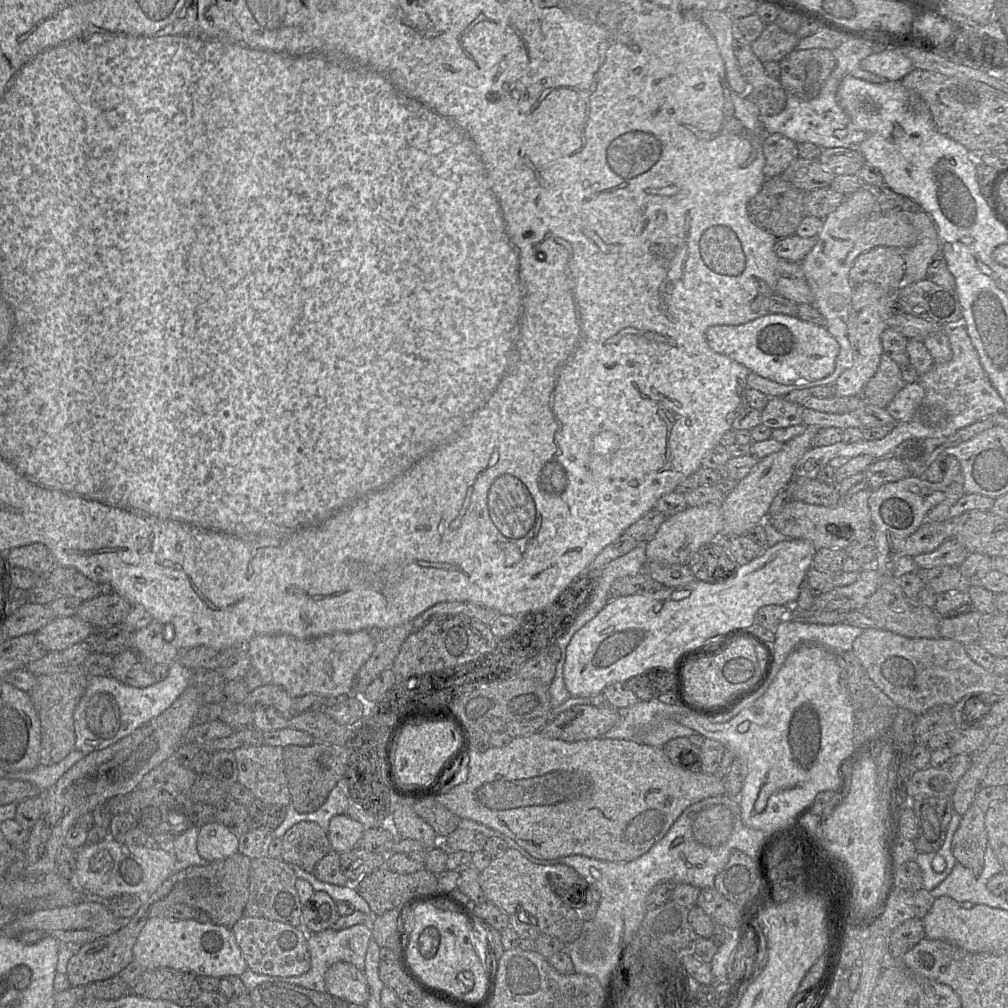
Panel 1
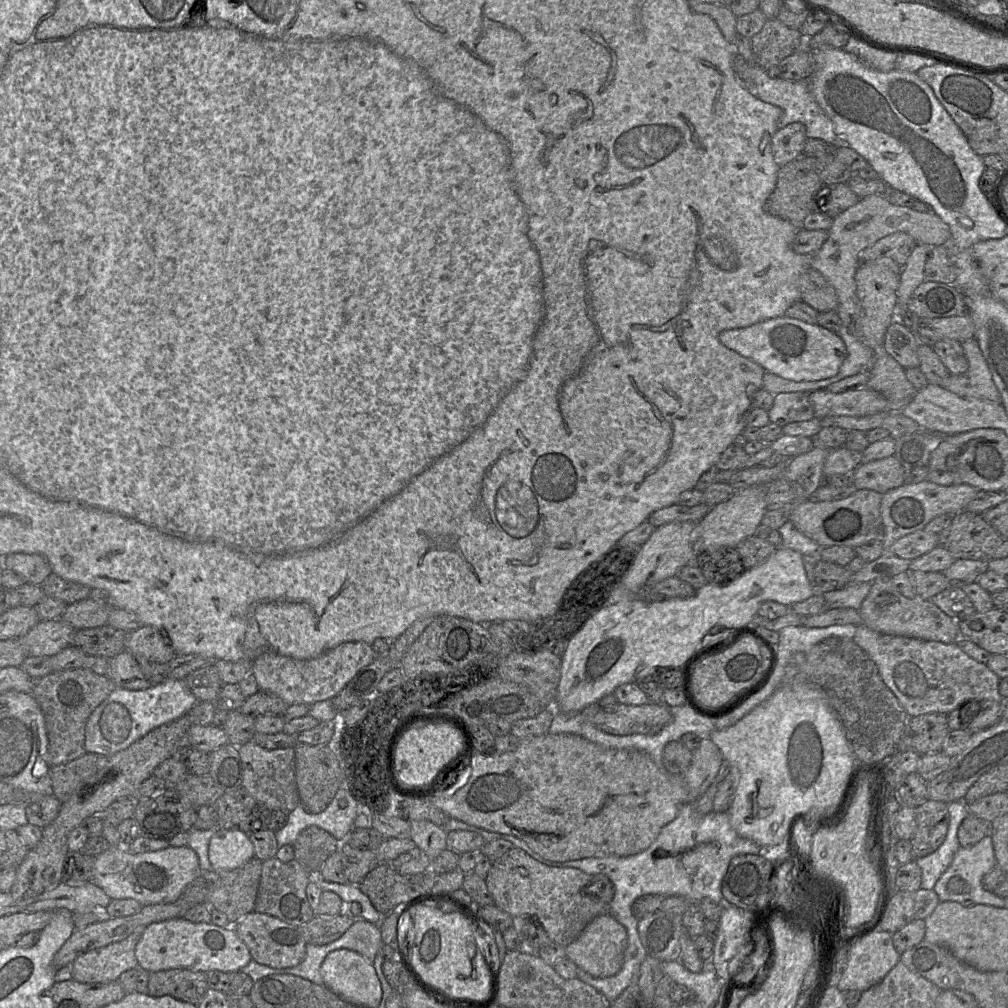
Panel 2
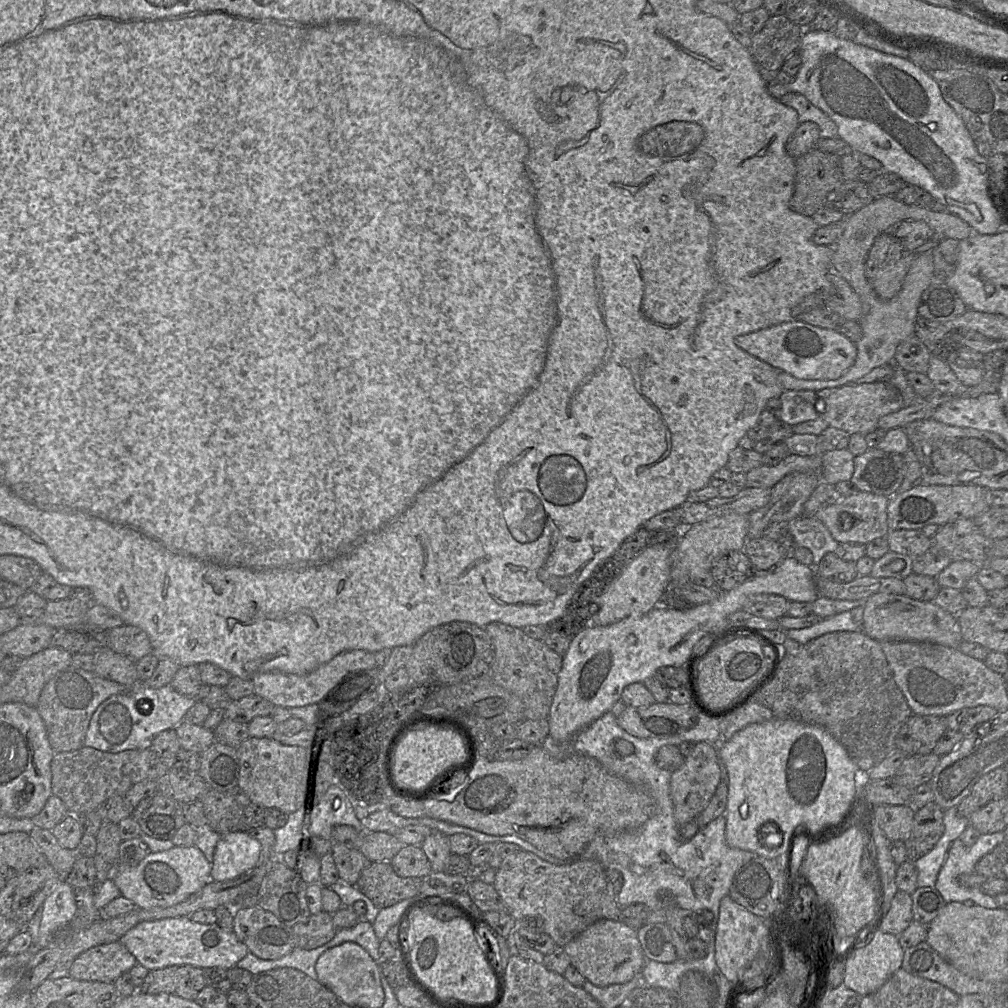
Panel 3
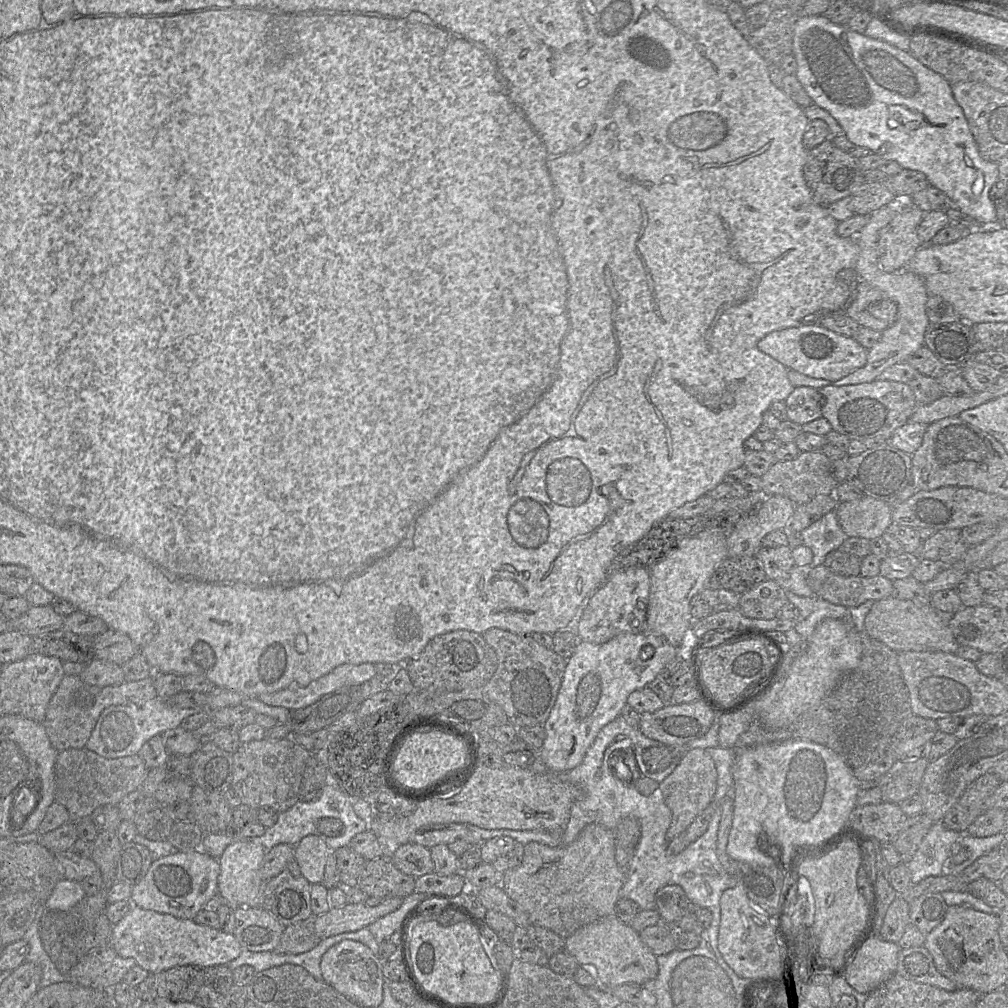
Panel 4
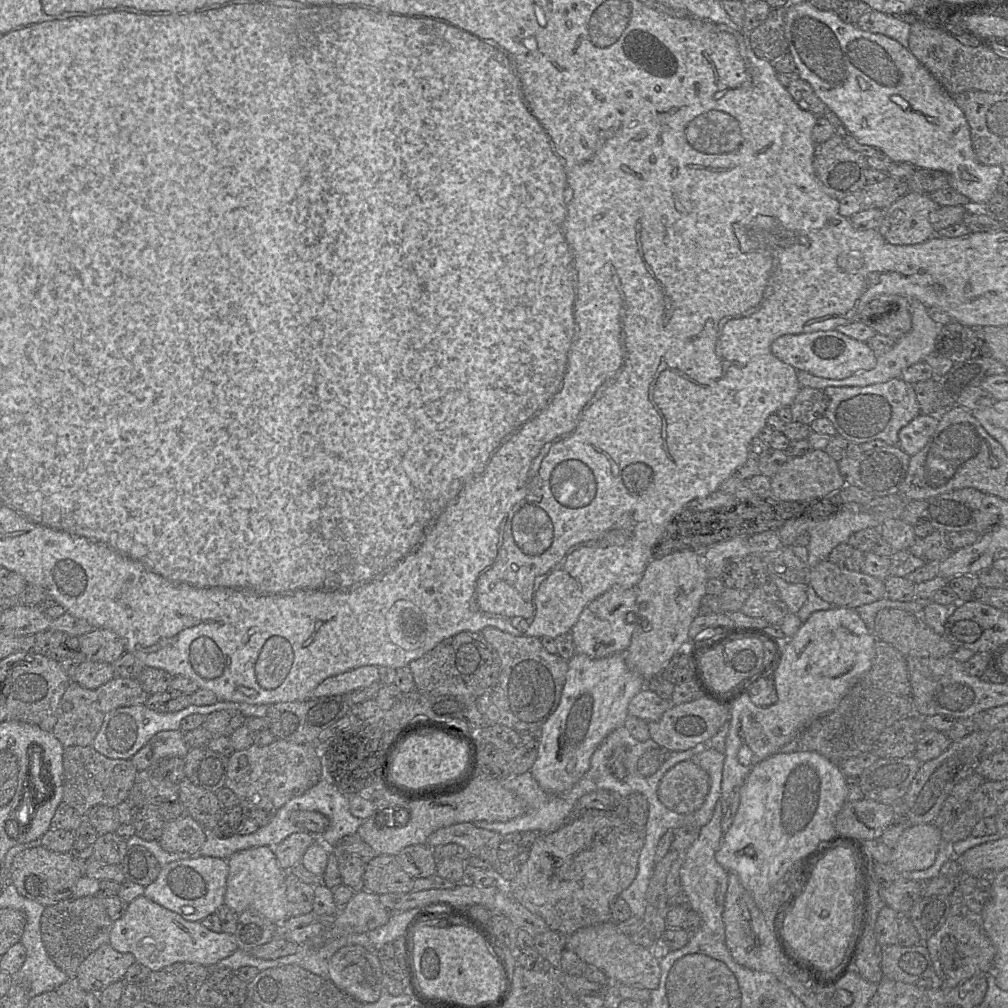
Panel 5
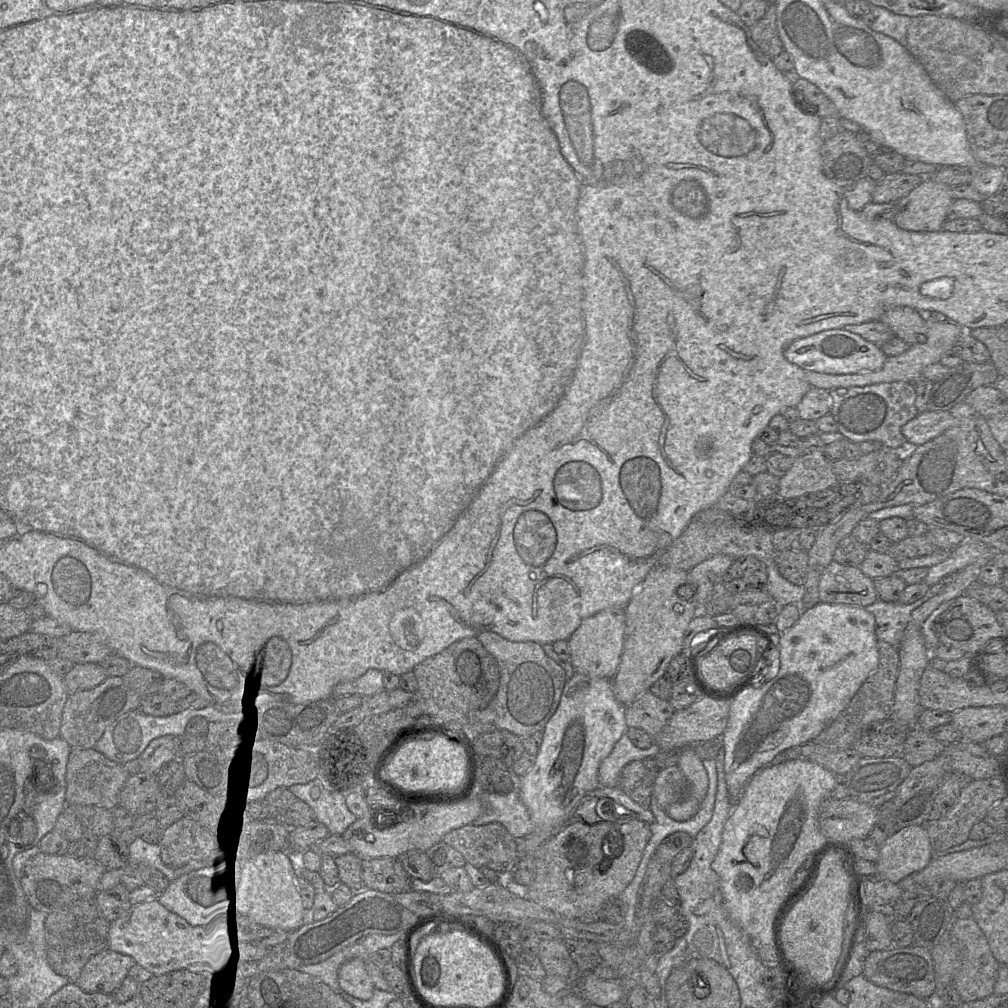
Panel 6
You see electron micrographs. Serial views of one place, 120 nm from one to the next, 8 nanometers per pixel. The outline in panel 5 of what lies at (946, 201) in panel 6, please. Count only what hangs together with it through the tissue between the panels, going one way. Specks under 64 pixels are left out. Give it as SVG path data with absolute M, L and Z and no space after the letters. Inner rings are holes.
M908 192L885 210L878 231L893 245L923 243L935 235L929 216L939 207L928 194Z

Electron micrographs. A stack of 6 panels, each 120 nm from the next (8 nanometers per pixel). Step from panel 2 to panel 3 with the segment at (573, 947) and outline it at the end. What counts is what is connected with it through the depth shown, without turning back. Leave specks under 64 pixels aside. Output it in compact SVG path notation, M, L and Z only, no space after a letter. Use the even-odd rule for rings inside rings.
M600 919L589 925L563 948L570 958L571 965L596 986L628 982L642 970L646 962L637 930L620 920Z

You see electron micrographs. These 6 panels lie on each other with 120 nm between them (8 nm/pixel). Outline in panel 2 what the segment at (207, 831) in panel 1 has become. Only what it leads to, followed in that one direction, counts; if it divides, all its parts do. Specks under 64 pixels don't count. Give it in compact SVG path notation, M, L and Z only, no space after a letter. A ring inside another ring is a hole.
M239 829L215 830L209 843L209 861L213 870L234 870L254 856L249 835Z

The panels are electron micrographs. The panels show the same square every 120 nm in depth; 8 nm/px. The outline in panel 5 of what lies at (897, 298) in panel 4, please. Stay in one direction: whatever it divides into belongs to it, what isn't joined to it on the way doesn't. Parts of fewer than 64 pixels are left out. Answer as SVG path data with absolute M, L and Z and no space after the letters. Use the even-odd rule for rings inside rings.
M910 299L911 330L896 340L894 346L887 352L878 355L874 368L843 378L832 379L813 375L807 371L797 370L797 378L802 387L813 387L824 390L828 386L867 386L900 378L902 372L909 366L922 362L924 358L935 351L935 342L942 325L934 322L928 315L928 307L916 299Z

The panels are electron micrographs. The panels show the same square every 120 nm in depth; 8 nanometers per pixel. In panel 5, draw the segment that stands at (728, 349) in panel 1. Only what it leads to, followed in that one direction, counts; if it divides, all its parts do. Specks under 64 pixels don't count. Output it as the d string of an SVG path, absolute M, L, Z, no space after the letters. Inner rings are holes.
M836 329L782 335L773 341L771 351L777 358L797 370L832 379L843 379L858 371L870 370L875 367L878 357L866 342L847 336Z

